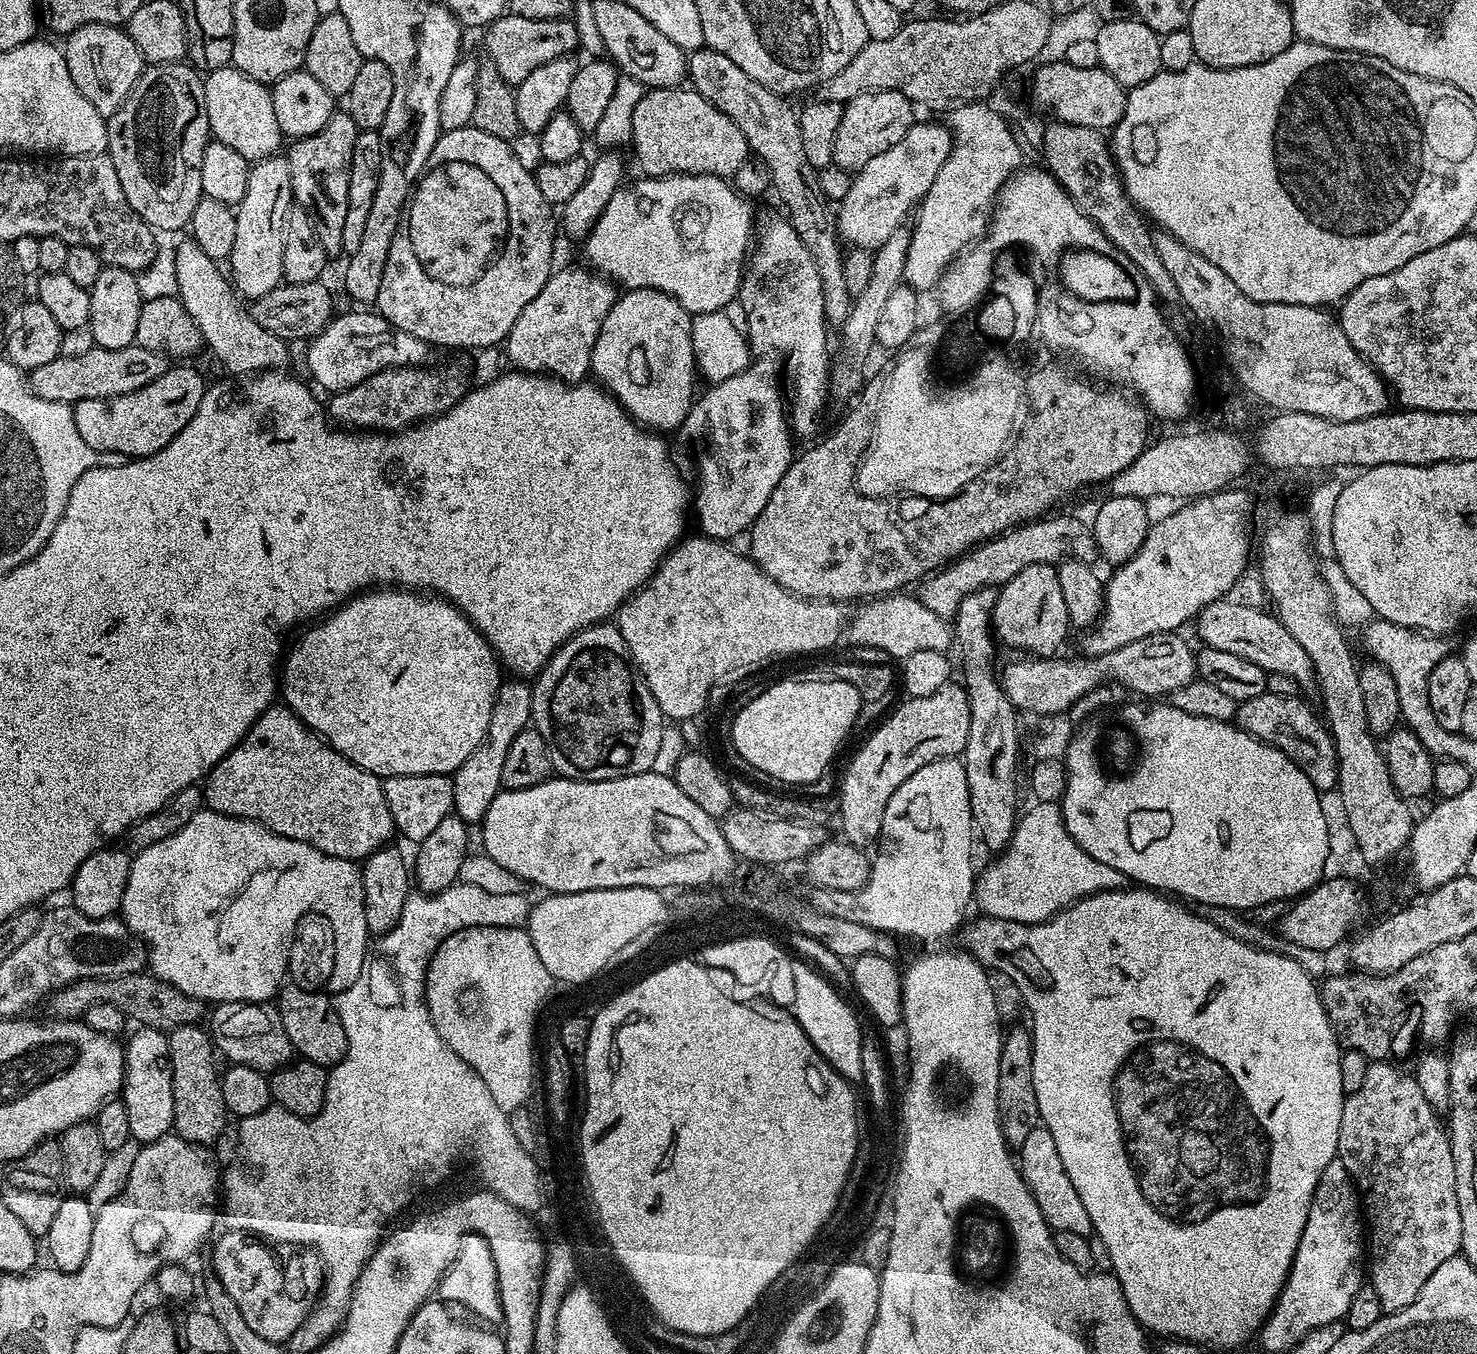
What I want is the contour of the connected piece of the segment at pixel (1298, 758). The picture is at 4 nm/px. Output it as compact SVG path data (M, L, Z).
M1263 692L1258 698L1239 701L1235 725L1242 732L1248 732L1256 740L1282 750L1306 774L1306 778L1319 793L1337 787L1340 779L1340 763L1336 757L1336 742L1332 739L1328 725L1319 715L1312 713L1308 704L1303 704L1299 695L1282 697L1279 694Z

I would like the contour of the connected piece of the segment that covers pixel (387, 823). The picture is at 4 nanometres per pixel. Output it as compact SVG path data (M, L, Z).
M286 706L267 708L267 710L258 717L252 729L242 738L240 745L234 750L230 750L230 754L223 756L223 758L212 767L212 771L208 773L206 779L203 781L202 791L204 793L205 805L207 805L211 811L221 812L227 816L237 816L240 820L253 820L255 824L261 824L263 828L268 828L274 834L285 836L291 840L297 840L298 842L306 842L310 846L314 846L326 854L330 854L334 858L346 858L347 860L363 862L369 854L385 847L385 845L391 841L388 839L394 836L392 815L390 814L390 806L386 806L386 794L384 793L384 785L381 777L370 774L358 766L354 766L354 762L350 762L342 754L338 754L333 750L329 744L325 744L315 732L310 731Z

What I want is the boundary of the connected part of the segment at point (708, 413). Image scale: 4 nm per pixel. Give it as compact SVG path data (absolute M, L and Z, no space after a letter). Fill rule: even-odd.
M749 366L746 371L709 387L709 392L693 403L688 417L684 419L683 431L688 431L701 444L700 465L696 468L696 524L709 540L732 542L735 536L740 536L743 532L745 535L758 514L762 514L762 506L766 504L770 494L774 494L774 486L782 482L782 474L786 474L786 470L792 465L794 437L788 423L786 396L782 391L781 381L777 380L770 373L763 372L756 366Z

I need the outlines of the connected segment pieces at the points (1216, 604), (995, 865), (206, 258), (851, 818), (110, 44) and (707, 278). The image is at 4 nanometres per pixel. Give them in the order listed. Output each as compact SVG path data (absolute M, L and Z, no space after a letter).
M1232 599L1215 600L1201 609L1197 616L1198 634L1207 647L1235 654L1244 661L1261 666L1268 674L1288 675L1296 680L1301 689L1315 687L1316 672L1306 650L1295 641L1294 636L1282 626L1279 617Z
M1057 803L1034 804L1026 814L1019 817L1014 834L1006 851L999 855L974 884L974 902L983 915L1002 918L1006 921L1022 922L1023 924L1041 924L1055 916L1057 912L1082 897L1092 896L1094 893L1112 891L1123 887L1126 877L1114 867L1108 866L1082 850L1065 828L1064 816Z
M185 238L177 248L174 248L174 255L176 257L176 273L178 274L176 296L186 306L190 318L194 318L198 330L204 336L207 351L212 351L220 359L221 366L226 371L240 376L239 378L283 369L285 367L284 363L288 360L289 345L282 338L270 333L254 320L251 311L242 303L231 279L225 273L224 276L220 273L221 265L212 260L210 254L204 253L202 246L198 246L196 241L191 238Z
M949 682L944 684L937 692L929 696L913 696L905 699L905 704L900 704L893 710L892 716L888 716L868 737L864 740L864 745L857 750L852 756L852 761L848 764L848 769L844 772L844 781L838 784L838 792L840 788L840 828L843 839L847 840L849 844L857 846L868 846L873 842L879 841L880 831L882 830L882 818L886 810L886 802L890 802L890 798L894 798L894 790L898 790L898 786L902 786L902 782L906 782L906 778L910 778L910 774L914 774L918 770L922 770L922 766L930 766L930 762L935 760L947 760L949 758L956 758L961 755L966 746L966 734L970 734L970 706L968 705L968 693L959 683Z
M97 22L83 24L78 30L67 33L62 51L66 58L66 66L70 70L70 78L74 78L74 86L82 90L83 96L98 110L98 114L110 117L126 102L130 90L144 73L146 61L138 46L134 46L134 38L128 36L123 27Z
M654 176L651 178L639 178L631 184L625 183L621 186L614 198L602 210L598 222L593 226L592 232L583 241L584 256L589 260L591 267L597 273L603 274L607 279L615 282L621 289L631 290L634 288L653 288L659 292L670 294L680 303L686 311L693 314L697 312L718 312L727 309L728 303L737 299L740 282L744 279L746 261L750 256L750 249L754 244L754 220L752 224L752 204L749 197L737 192L731 183L723 176Z

